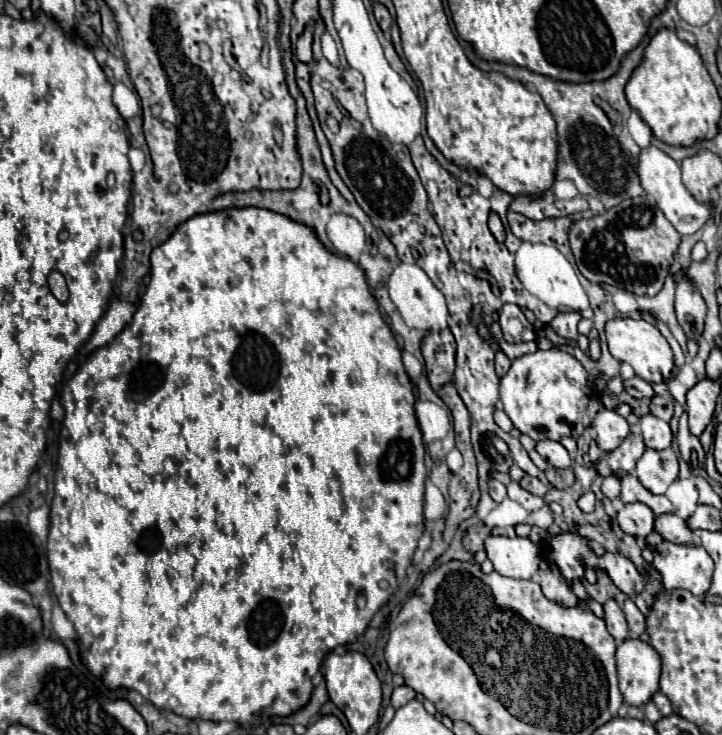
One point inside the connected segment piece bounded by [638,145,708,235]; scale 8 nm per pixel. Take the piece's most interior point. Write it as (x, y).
(659, 174)

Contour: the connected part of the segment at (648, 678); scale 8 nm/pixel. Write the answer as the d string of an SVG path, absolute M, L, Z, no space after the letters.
M624 639L616 647L618 683L624 701L642 707L658 691L660 655L642 639Z

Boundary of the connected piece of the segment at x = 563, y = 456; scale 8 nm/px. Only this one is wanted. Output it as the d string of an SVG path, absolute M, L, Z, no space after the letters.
M538 441L536 451L540 453L540 457L544 457L552 467L556 469L566 469L572 465L570 453L566 451L566 447L558 441Z

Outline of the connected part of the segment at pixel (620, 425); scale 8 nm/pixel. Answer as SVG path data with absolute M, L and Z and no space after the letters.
M602 409L598 413L598 417L594 419L594 431L596 443L604 451L614 451L630 435L628 421L612 409Z

